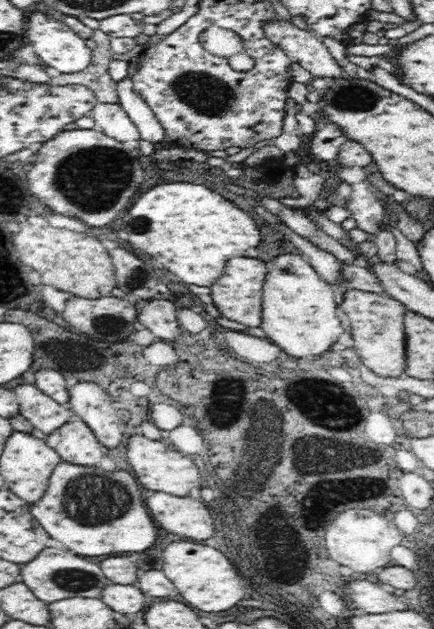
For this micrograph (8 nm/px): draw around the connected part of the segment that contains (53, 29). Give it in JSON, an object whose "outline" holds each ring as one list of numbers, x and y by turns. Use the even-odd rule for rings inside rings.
{"outline":[[36,12,30,16,28,20,28,30,26,30,26,42,28,46,36,52,38,58,42,58,42,62,54,72,54,74,74,74,74,72,82,72,84,68,90,66,92,62,92,50,86,46,84,38,78,36,68,24,64,24,62,20,54,20,48,16,48,12]]}

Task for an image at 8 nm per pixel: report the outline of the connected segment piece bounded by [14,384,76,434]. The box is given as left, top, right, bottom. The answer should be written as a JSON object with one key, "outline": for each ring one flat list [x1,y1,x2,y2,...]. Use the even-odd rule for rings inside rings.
{"outline":[[22,384,14,388,14,394,20,404,20,414,44,434,52,434,56,428,76,418,76,414,44,394,36,384]]}

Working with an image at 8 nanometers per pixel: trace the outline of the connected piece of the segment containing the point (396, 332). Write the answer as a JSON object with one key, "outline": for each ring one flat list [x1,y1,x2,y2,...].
{"outline":[[348,290,344,294,342,312,348,316,350,334,354,340,354,350,358,352,360,360,368,370,376,372,378,376,396,376,400,378,406,370,406,326,404,316,406,308,400,300,392,300,386,292,362,292,362,290]]}

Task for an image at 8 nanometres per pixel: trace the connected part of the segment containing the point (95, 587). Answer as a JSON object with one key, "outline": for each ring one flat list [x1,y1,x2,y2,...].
{"outline":[[44,548,32,562,20,566,22,582,26,584,28,590,34,592,42,602,54,604,58,600,70,600,70,598,100,598,102,588,108,588,112,580,108,580,98,564,94,564,86,556,76,556,74,552,68,550,58,550,58,548]]}

